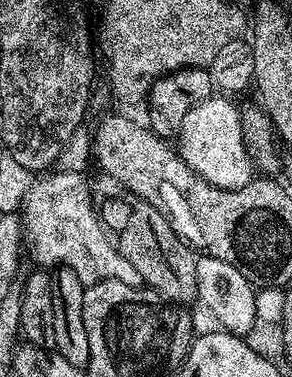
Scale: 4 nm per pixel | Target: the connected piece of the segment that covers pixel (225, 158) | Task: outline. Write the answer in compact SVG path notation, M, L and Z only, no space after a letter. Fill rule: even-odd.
M214 95L187 111L179 134L179 152L187 167L194 169L207 183L220 189L238 189L254 180L255 170L243 143L241 110L228 100L228 96Z

